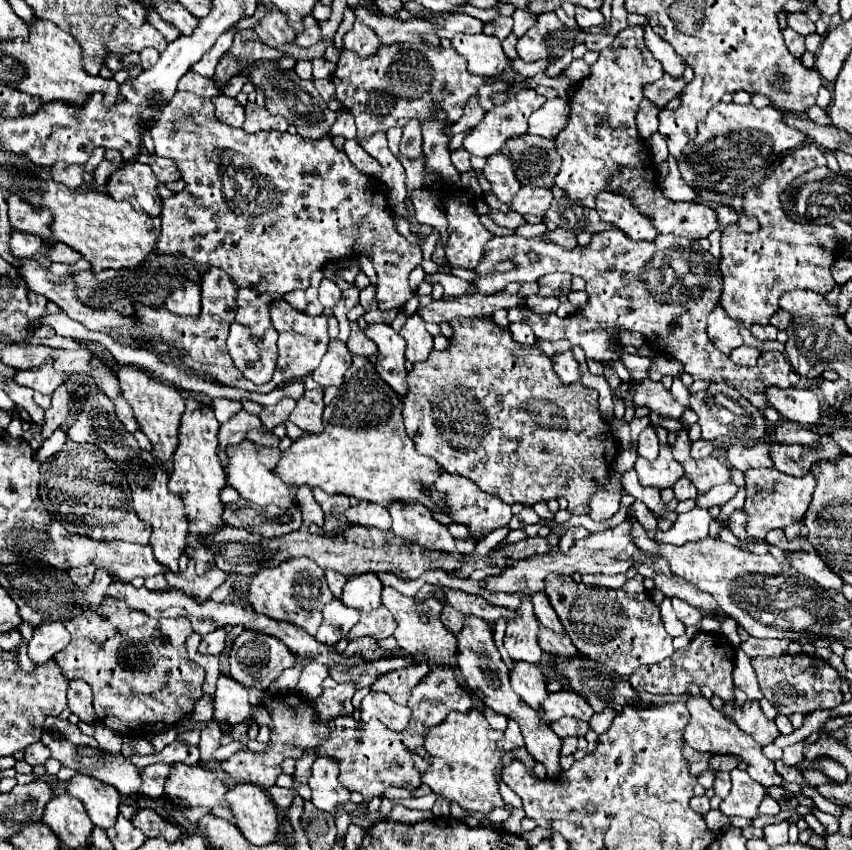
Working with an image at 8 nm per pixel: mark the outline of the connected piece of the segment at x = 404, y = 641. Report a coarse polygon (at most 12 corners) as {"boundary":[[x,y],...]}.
{"boundary":[[383,587],[403,651],[435,663],[457,653],[435,597],[417,603]]}

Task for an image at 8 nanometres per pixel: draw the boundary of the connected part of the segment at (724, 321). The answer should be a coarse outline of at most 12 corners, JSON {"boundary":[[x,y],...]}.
{"boundary":[[721,307],[709,315],[707,335],[725,355],[743,345],[737,323]]}

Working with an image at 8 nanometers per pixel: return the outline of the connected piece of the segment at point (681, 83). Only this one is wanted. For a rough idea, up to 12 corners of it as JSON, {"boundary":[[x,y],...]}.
{"boundary":[[663,75],[645,87],[645,97],[665,109],[681,97],[687,81]]}

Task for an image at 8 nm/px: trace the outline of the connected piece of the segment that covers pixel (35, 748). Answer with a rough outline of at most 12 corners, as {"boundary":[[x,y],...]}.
{"boundary":[[41,741],[29,745],[25,761],[43,765],[49,759],[49,749]]}

